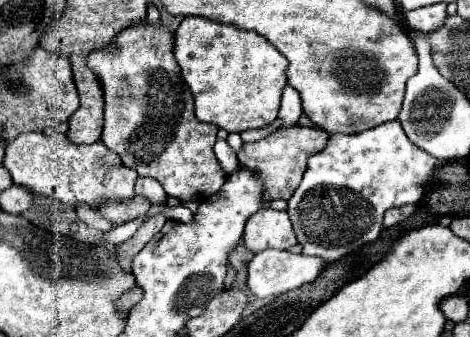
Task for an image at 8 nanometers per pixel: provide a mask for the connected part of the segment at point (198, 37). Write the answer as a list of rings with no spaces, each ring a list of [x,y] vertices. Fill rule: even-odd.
[[[188,16],[174,34],[174,56],[178,66],[182,68],[184,82],[194,94],[196,118],[200,122],[216,124],[228,132],[244,132],[250,128],[262,128],[276,120],[280,96],[288,82],[286,78],[288,60],[264,36],[252,30],[242,30],[238,26],[212,22],[208,18]]]

